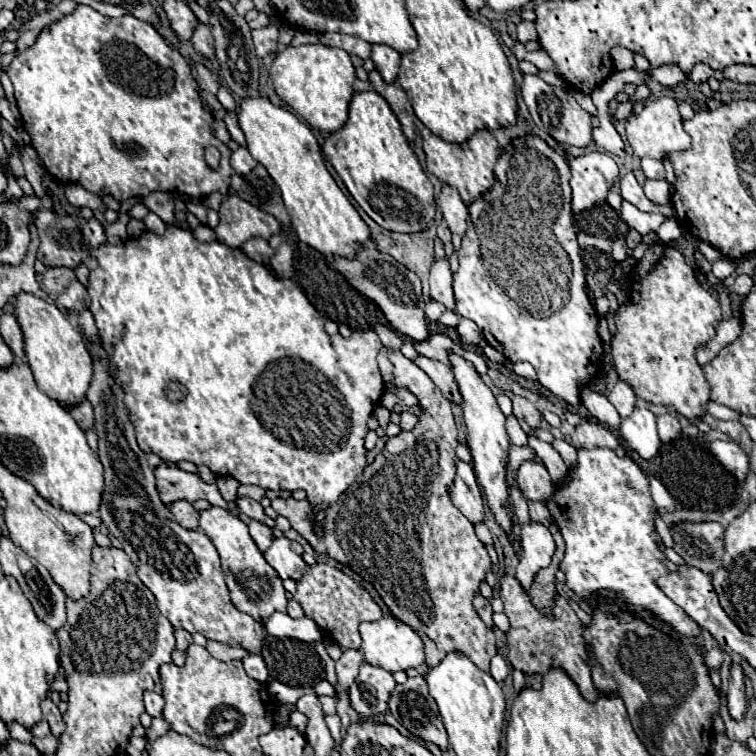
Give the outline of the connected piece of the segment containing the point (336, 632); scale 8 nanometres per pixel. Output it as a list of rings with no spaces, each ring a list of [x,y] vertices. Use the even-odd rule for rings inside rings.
[[[315,564],[307,566],[303,578],[297,582],[297,594],[295,600],[301,600],[301,608],[305,616],[315,620],[325,636],[329,636],[333,642],[337,642],[341,648],[353,648],[357,650],[361,644],[359,638],[359,624],[365,620],[379,620],[381,610],[371,600],[369,592],[361,588],[351,576],[343,574],[341,570],[327,566],[327,564]]]

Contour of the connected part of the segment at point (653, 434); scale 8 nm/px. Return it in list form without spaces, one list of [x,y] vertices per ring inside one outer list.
[[[635,408],[633,414],[621,422],[619,434],[629,444],[629,448],[645,460],[653,458],[661,446],[661,440],[657,436],[655,414],[647,408]]]

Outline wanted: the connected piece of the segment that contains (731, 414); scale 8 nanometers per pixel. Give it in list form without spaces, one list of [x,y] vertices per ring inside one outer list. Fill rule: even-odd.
[[[713,401],[708,403],[707,411],[711,414],[715,419],[720,420],[739,420],[740,414],[726,406],[719,405]]]

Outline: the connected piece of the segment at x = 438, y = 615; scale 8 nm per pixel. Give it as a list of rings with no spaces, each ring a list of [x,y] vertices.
[[[389,350],[389,360],[395,366],[393,384],[397,388],[407,388],[411,394],[419,396],[419,422],[413,430],[401,430],[395,438],[385,442],[383,452],[357,476],[357,480],[341,494],[339,502],[327,508],[327,518],[323,522],[323,536],[319,538],[311,524],[307,522],[307,500],[275,498],[271,500],[273,510],[285,516],[293,530],[297,530],[319,554],[327,554],[333,560],[349,566],[363,580],[371,582],[377,594],[387,604],[389,612],[411,626],[425,646],[425,664],[429,668],[437,666],[445,654],[461,652],[477,668],[489,672],[489,660],[497,654],[493,630],[489,630],[473,608],[473,598],[479,592],[479,584],[485,580],[487,570],[491,570],[491,558],[477,538],[473,524],[453,506],[447,484],[455,480],[457,466],[457,426],[451,412],[451,402],[441,394],[441,390],[431,382],[431,378],[415,366],[413,360],[405,358],[399,350]]]

